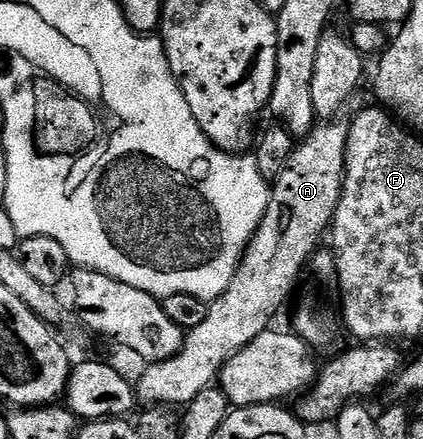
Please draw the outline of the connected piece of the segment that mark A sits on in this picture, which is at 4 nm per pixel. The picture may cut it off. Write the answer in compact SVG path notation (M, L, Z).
M339 121L320 122L296 146L295 151L289 157L289 165L273 181L271 187L271 200L267 206L265 217L257 229L257 233L249 241L247 251L243 254L243 260L239 262L237 273L231 284L225 289L221 297L217 297L207 308L205 321L197 325L197 329L186 332L182 351L177 352L160 363L150 364L147 372L137 379L137 395L144 399L147 405L186 405L197 397L206 387L212 386L218 380L223 366L231 360L245 345L253 341L261 332L268 330L275 319L275 314L287 303L303 266L312 262L313 256L320 250L319 242L324 242L328 234L333 217L337 213L337 205L341 201L341 189L343 188L343 176L347 174L345 161L347 160L347 130Z

